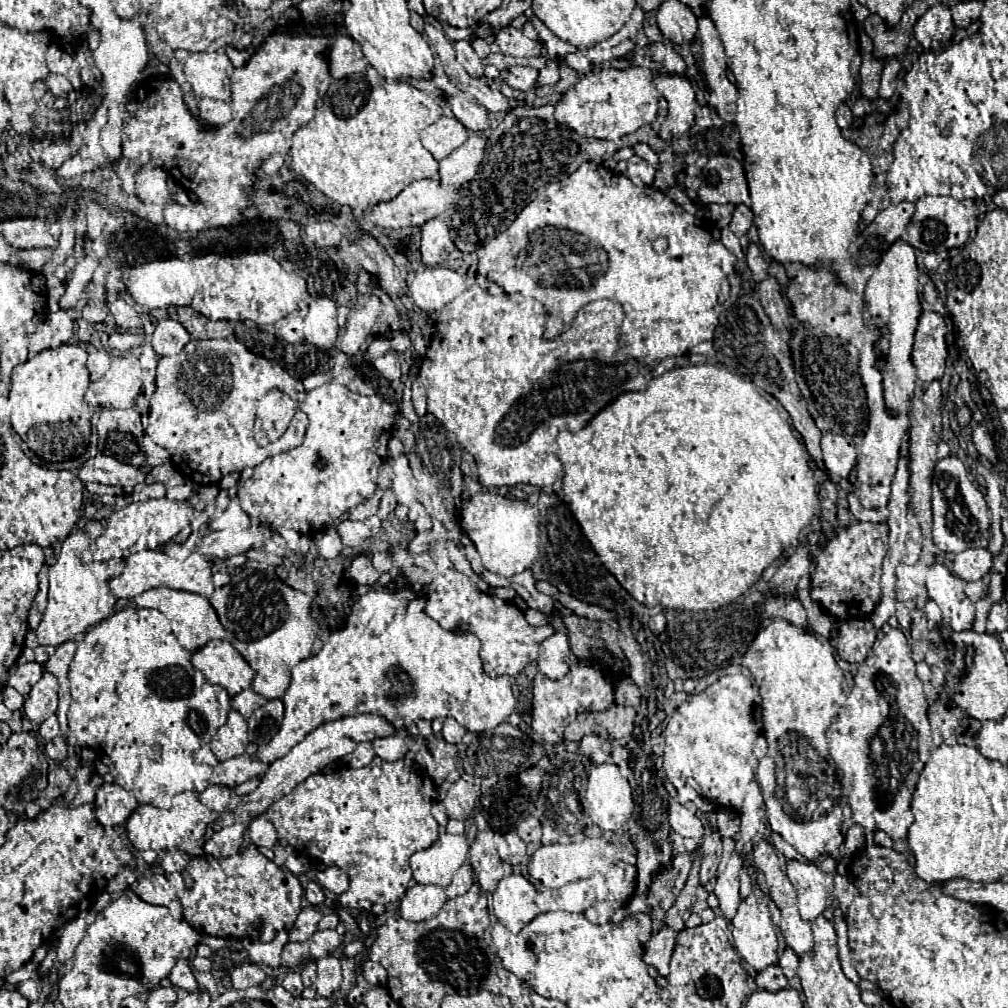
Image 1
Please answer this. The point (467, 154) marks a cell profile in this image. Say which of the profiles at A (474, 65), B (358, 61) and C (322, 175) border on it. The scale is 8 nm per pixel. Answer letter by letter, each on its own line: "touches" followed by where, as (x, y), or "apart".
A: apart
B: apart
C: touches (438, 169)

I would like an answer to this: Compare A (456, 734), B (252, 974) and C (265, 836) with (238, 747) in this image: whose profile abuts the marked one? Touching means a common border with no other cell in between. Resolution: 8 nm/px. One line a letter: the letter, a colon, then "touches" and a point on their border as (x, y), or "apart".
A: apart
B: apart
C: apart

